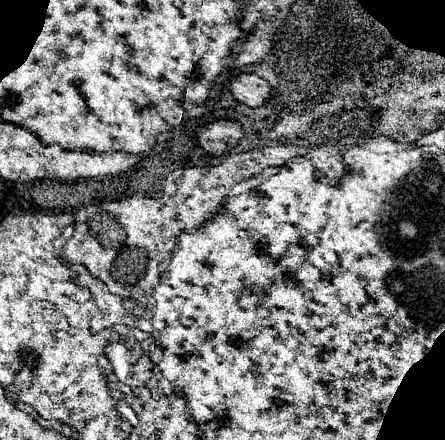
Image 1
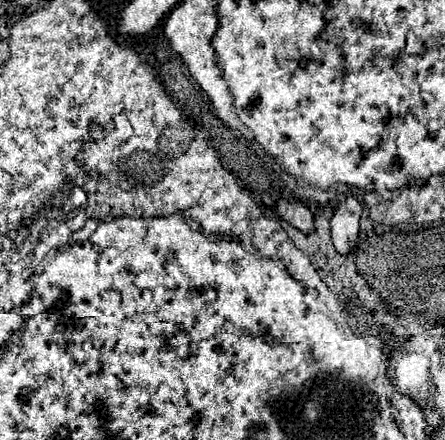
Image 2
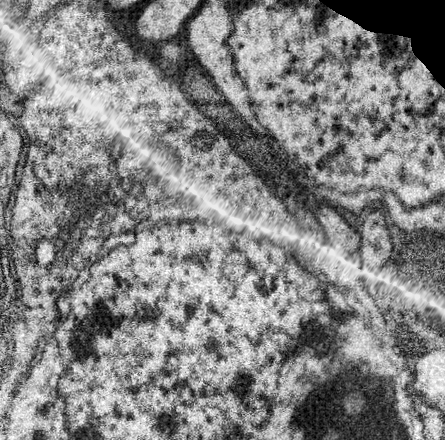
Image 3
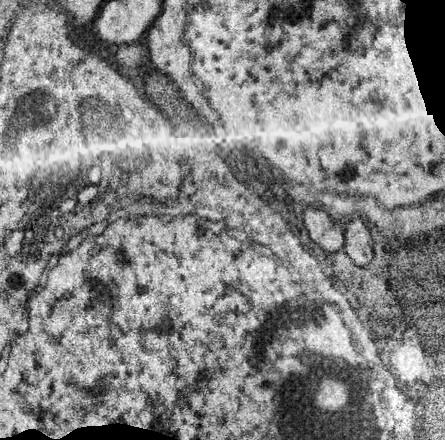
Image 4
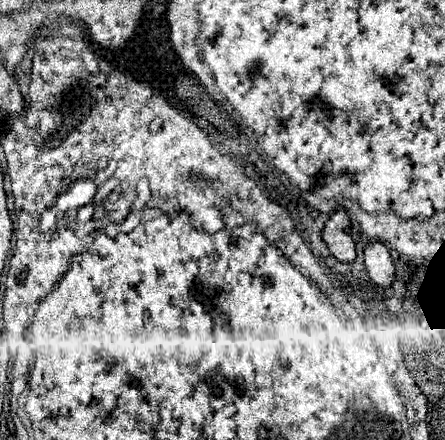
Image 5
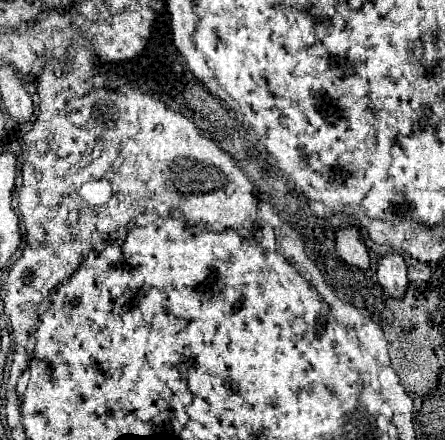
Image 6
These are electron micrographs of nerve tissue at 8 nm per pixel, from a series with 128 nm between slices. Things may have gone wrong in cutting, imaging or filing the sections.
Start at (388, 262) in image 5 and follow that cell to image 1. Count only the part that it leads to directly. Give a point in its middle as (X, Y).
(250, 88)

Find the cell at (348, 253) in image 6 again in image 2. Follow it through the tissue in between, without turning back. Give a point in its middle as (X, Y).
(302, 218)

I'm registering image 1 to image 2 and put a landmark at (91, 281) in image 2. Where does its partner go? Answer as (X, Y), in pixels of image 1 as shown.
(196, 348)

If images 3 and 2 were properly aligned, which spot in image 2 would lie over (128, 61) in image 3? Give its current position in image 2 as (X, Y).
(101, 60)

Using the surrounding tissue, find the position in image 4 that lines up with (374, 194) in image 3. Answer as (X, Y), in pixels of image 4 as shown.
(353, 189)

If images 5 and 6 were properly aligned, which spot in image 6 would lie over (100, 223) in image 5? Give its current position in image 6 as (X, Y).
(108, 222)

